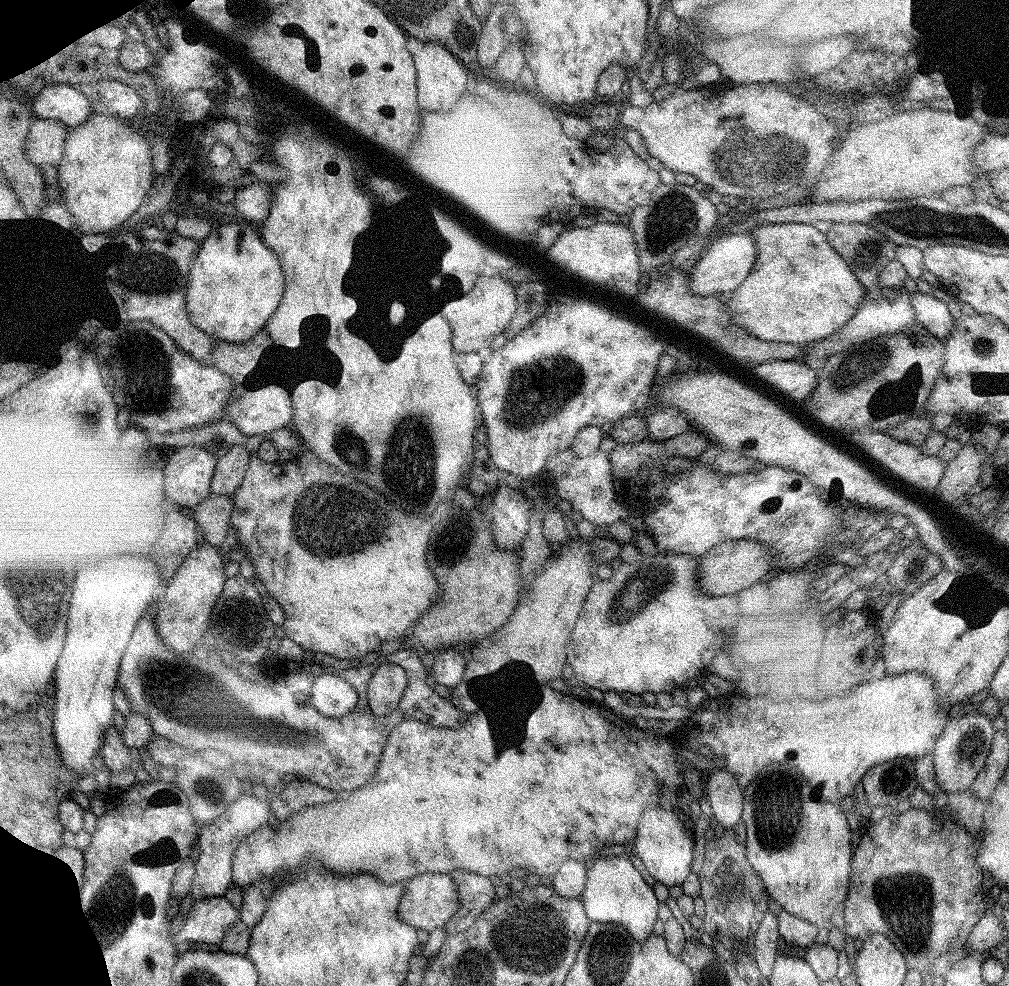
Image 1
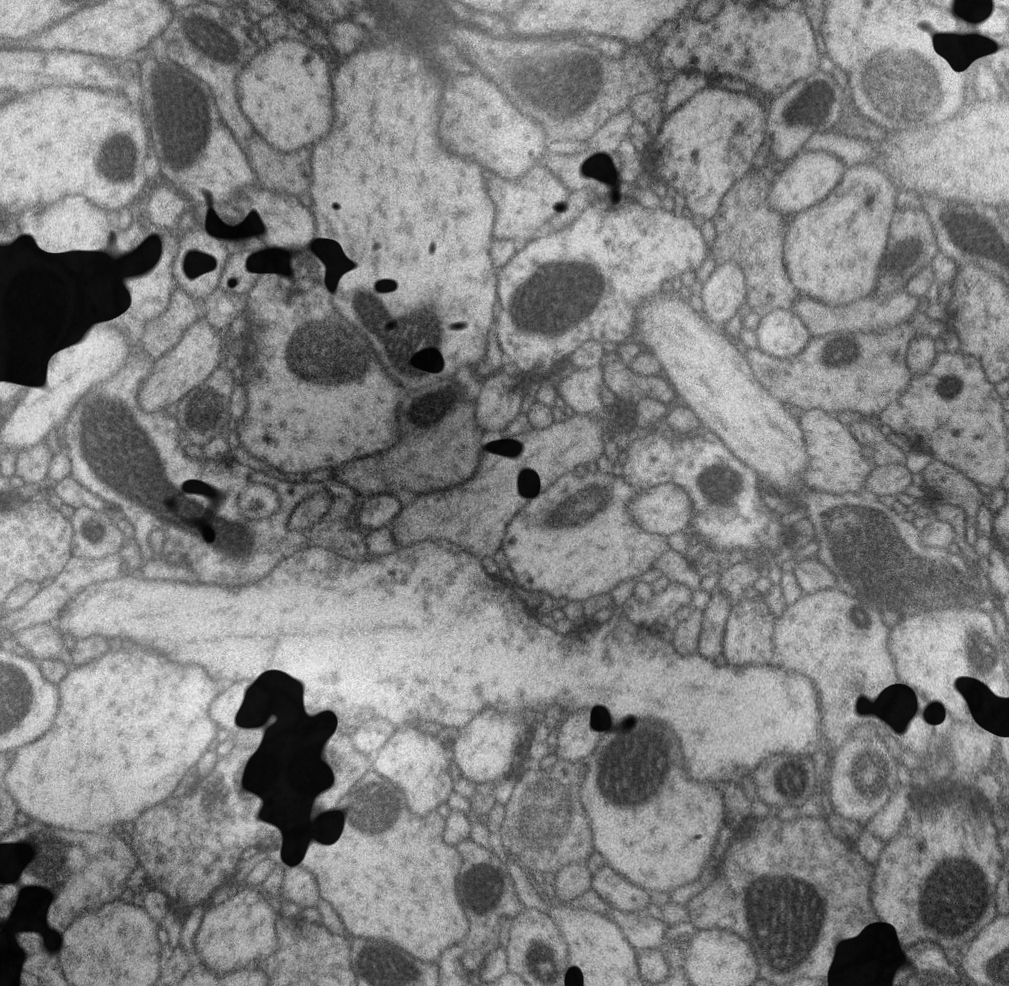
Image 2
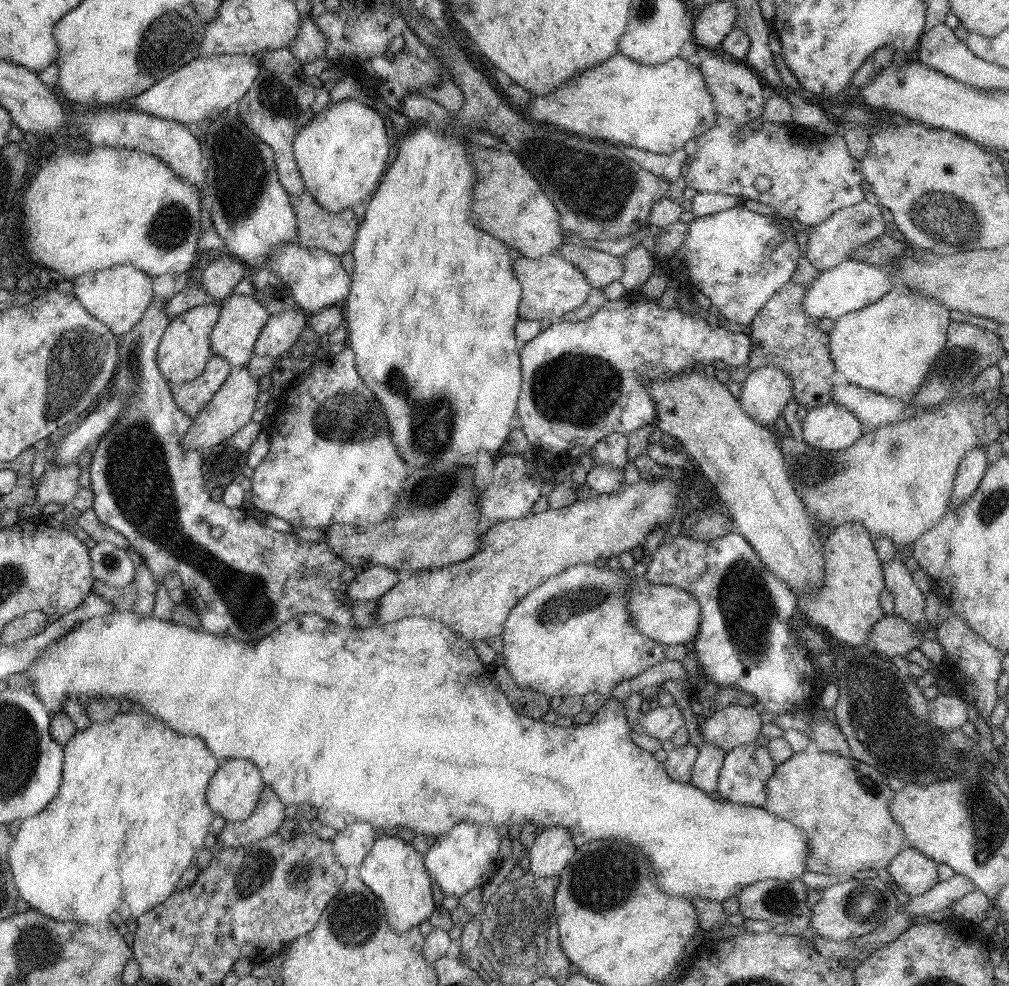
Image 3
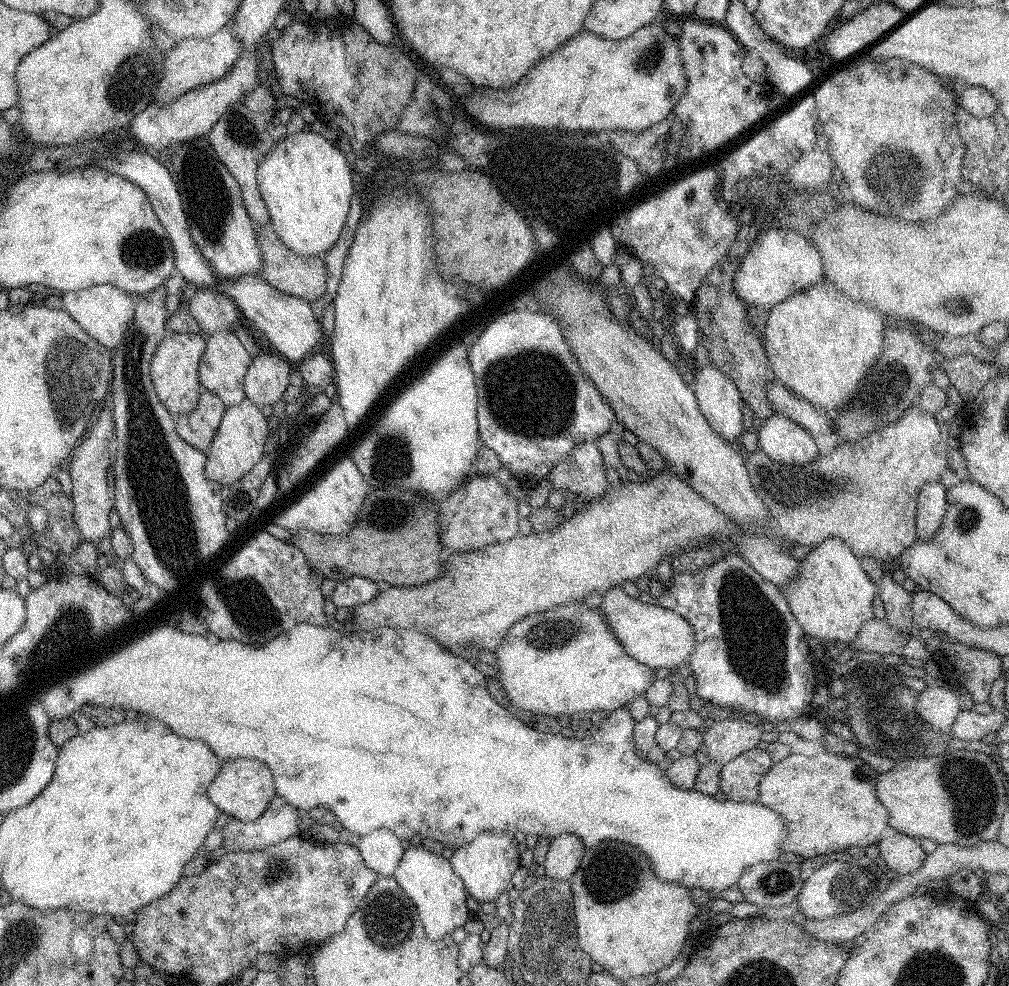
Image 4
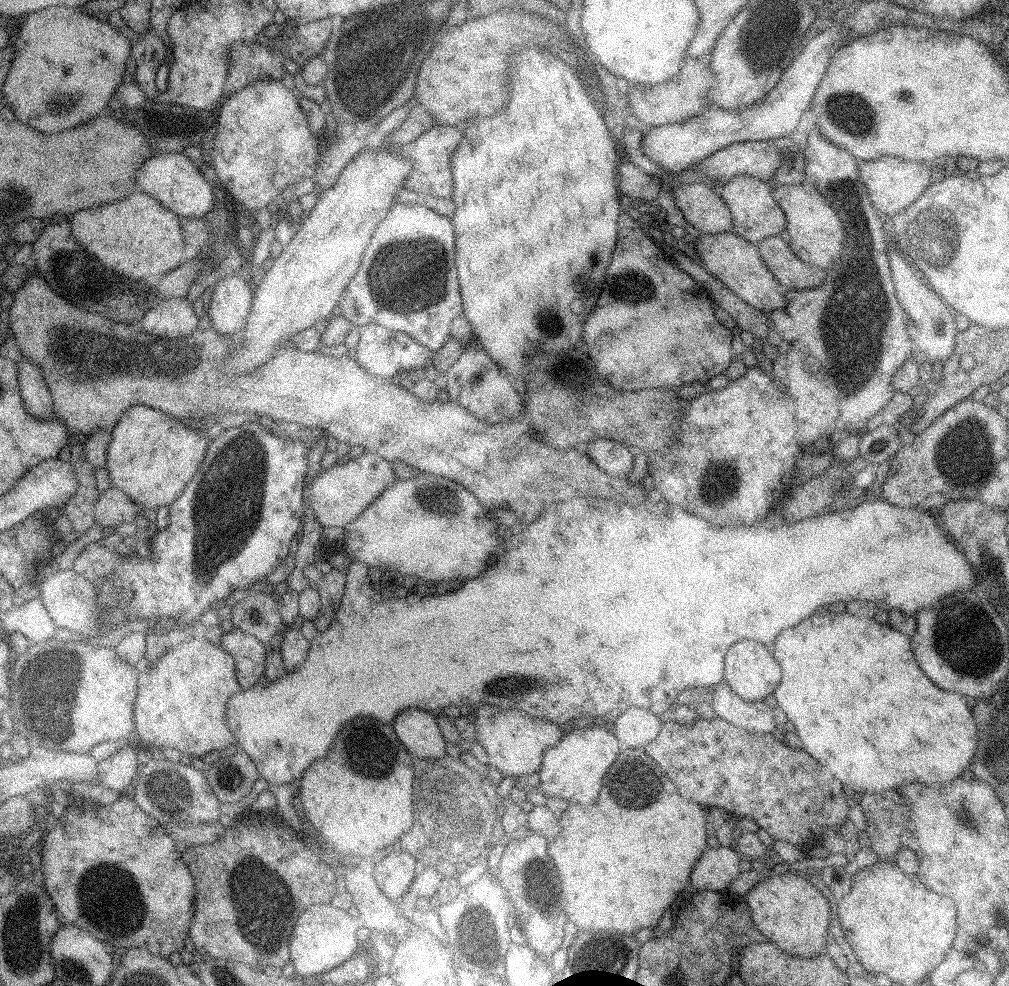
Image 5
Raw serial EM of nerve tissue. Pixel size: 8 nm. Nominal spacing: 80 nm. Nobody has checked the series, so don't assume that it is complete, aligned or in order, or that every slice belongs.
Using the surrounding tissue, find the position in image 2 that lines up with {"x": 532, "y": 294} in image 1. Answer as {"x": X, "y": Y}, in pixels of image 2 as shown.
{"x": 591, "y": 193}

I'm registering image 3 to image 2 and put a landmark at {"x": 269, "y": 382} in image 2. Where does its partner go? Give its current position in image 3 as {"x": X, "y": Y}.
{"x": 291, "y": 441}

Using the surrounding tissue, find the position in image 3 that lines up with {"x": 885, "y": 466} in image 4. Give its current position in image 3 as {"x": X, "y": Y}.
{"x": 927, "y": 443}

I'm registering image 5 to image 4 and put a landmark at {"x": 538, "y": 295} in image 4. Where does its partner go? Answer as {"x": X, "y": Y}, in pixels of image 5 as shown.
{"x": 377, "y": 194}

